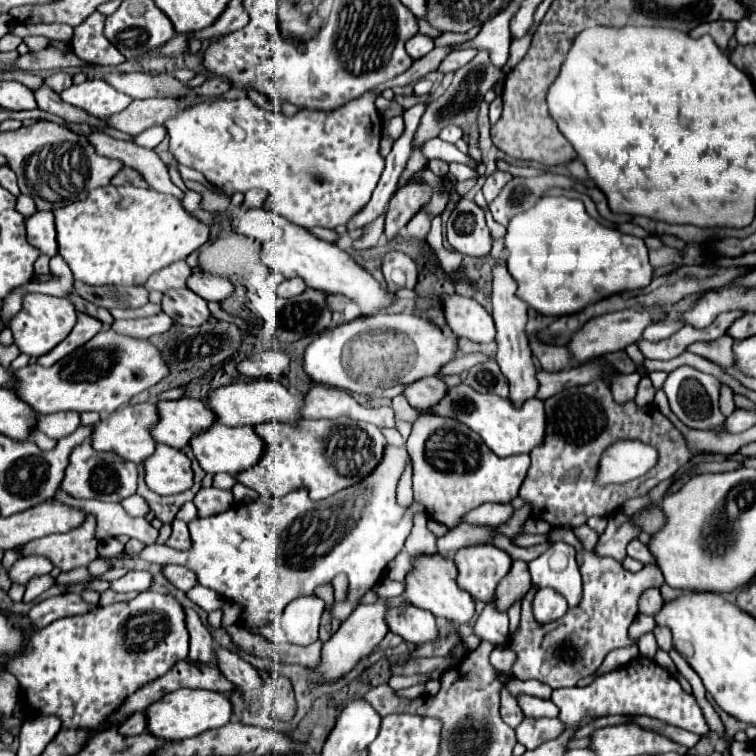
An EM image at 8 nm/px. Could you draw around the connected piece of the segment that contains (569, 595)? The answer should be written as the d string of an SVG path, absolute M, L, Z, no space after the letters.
M564 541L552 543L550 549L540 555L538 559L528 563L530 567L530 575L532 575L532 583L538 587L552 587L556 589L560 595L564 595L564 599L568 601L570 607L576 607L582 601L582 579L580 579L580 571L576 565L576 549Z

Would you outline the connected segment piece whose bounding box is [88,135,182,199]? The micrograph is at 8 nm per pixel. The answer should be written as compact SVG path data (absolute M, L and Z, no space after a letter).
M88 135L88 141L96 147L98 155L120 159L124 165L138 169L152 189L160 193L170 193L178 199L182 197L182 191L170 181L166 165L152 149L140 147L132 141L116 141L108 135Z

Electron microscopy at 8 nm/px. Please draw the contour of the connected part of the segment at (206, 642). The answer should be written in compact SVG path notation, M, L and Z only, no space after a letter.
M192 609L186 611L186 625L190 631L190 655L188 655L188 659L198 661L198 663L216 665L214 639L210 635L210 631L198 619L196 611L192 611Z

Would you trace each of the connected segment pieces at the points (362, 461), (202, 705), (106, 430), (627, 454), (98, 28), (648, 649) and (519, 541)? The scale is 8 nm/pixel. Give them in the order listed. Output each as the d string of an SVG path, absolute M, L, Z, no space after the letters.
M300 419L296 427L270 421L256 425L254 431L258 431L258 437L266 443L266 451L250 471L242 471L242 475L234 475L234 479L260 495L272 497L282 497L292 489L308 487L312 499L326 499L368 477L380 463L384 451L384 437L378 427L354 419Z
M178 689L174 693L166 693L160 701L152 703L146 709L148 733L154 733L166 741L182 741L188 737L196 737L206 729L226 725L230 717L232 717L232 703L222 693L206 689Z
M138 403L138 405L126 405L116 409L114 413L110 413L108 417L102 417L94 431L92 431L92 447L96 451L108 451L108 453L116 453L120 459L126 461L134 461L134 463L142 463L142 459L150 457L154 453L154 439L150 435L150 425L154 425L158 421L158 411L156 405L150 403Z
M616 441L610 445L600 461L598 483L626 483L644 475L654 467L658 453L654 447L640 441Z
M94 11L88 19L84 19L78 27L74 27L74 35L70 39L70 47L74 55L80 59L100 63L100 65L110 65L116 67L124 63L124 55L106 39L104 35L104 21L106 15Z
M644 633L644 635L638 639L638 649L640 649L640 655L642 655L642 657L652 659L652 657L656 655L656 651L658 651L658 645L656 645L656 641L654 641L654 635L652 635L652 633Z
M551 530L544 535L520 534L517 537L513 538L512 541L515 545L518 545L520 547L530 547L532 545L548 542L550 532Z

